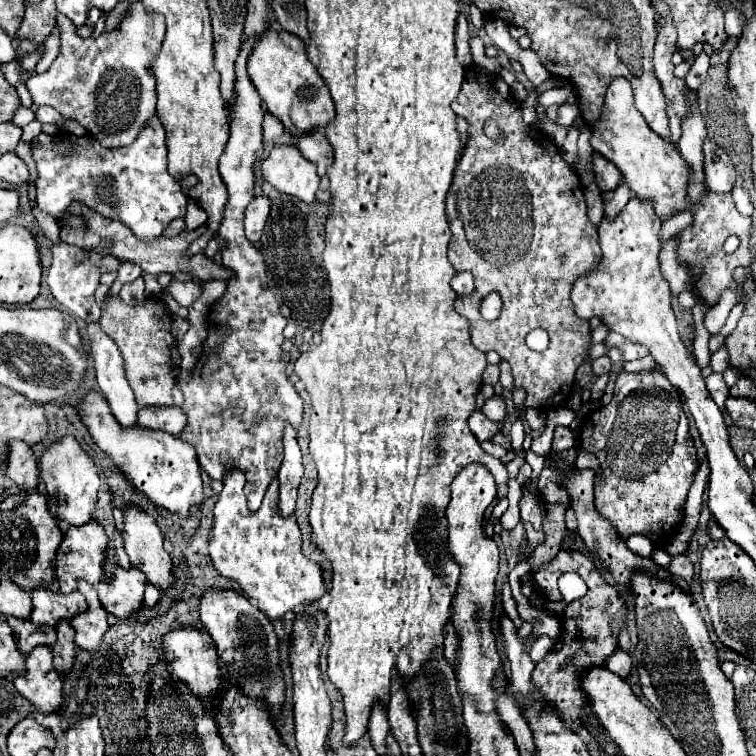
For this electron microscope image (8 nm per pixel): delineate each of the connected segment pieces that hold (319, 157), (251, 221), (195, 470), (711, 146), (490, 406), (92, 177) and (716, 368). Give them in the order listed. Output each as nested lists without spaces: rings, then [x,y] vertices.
[[[323,131],[307,133],[307,137],[301,137],[297,141],[297,149],[303,153],[305,159],[317,165],[317,173],[323,177],[327,167],[333,163],[333,149],[325,137]]]
[[[255,197],[247,209],[245,209],[245,233],[251,243],[257,243],[261,239],[265,219],[269,215],[269,199],[267,197]]]
[[[89,391],[85,401],[79,405],[81,421],[87,425],[93,441],[111,457],[111,461],[125,473],[131,485],[141,491],[151,503],[165,507],[169,513],[189,517],[203,503],[203,481],[199,471],[199,461],[195,455],[195,447],[181,441],[179,437],[171,437],[167,433],[151,431],[151,429],[123,429],[111,411],[107,409],[107,401],[103,401],[103,393]]]
[[[711,141],[703,143],[705,153],[705,181],[707,189],[715,193],[729,193],[735,185],[737,173],[729,155]]]
[[[493,395],[493,397],[485,399],[481,411],[483,411],[489,419],[493,419],[493,421],[505,421],[505,417],[507,417],[505,401],[503,401],[501,395]]]
[[[155,117],[147,123],[147,129],[143,129],[143,133],[139,133],[139,137],[131,145],[121,149],[101,149],[101,145],[95,143],[91,135],[75,139],[71,147],[69,133],[41,133],[31,141],[31,151],[39,171],[37,207],[57,221],[67,217],[67,205],[71,205],[71,201],[83,201],[99,215],[125,223],[137,237],[149,237],[149,233],[155,233],[155,237],[159,237],[173,219],[183,217],[187,213],[187,197],[181,193],[179,183],[167,173],[167,147],[163,141],[163,127]]]
[[[725,345],[717,350],[717,356],[712,356],[710,361],[713,372],[723,373],[729,367],[729,353],[725,349]]]

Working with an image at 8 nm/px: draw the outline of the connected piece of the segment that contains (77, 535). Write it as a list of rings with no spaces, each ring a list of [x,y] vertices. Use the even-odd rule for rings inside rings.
[[[89,521],[87,525],[81,525],[79,529],[69,527],[65,531],[65,539],[59,547],[57,553],[57,563],[55,563],[55,573],[57,573],[57,581],[61,585],[61,593],[73,593],[77,591],[77,581],[85,579],[91,585],[97,585],[101,581],[107,581],[107,573],[105,573],[105,549],[109,545],[109,539],[101,527],[101,523],[97,521]]]

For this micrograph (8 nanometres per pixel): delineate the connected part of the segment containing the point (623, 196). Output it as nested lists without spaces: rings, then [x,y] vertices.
[[[621,181],[621,183],[617,185],[617,189],[613,189],[613,191],[609,191],[609,193],[603,193],[605,215],[607,215],[609,219],[613,219],[613,217],[627,205],[629,197],[631,197],[631,191],[629,191],[629,187],[625,185],[625,181]]]

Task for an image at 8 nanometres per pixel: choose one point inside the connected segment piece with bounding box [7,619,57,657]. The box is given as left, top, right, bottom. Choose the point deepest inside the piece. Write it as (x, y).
(26, 636)

